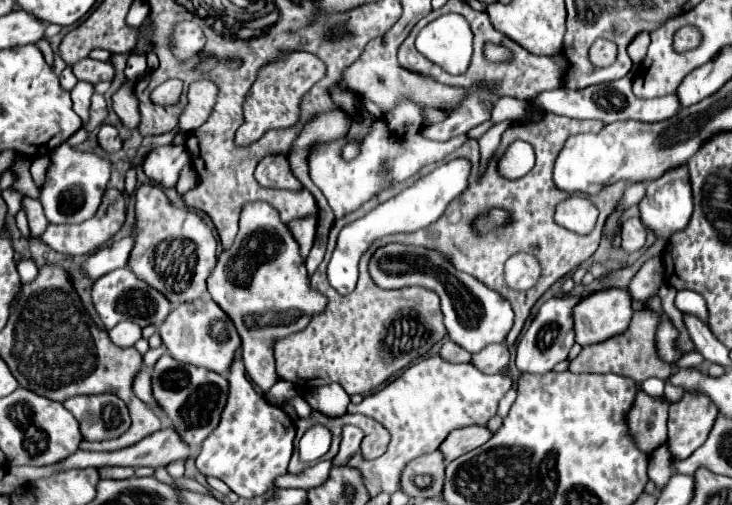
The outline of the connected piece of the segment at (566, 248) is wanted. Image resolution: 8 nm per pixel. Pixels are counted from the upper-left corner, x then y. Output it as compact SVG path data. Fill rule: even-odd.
M548 113L540 123L532 123L532 125L516 124L508 128L501 137L500 144L496 151L496 159L500 158L506 148L508 148L516 140L528 141L534 151L536 151L536 165L524 177L517 180L504 179L496 169L496 162L493 158L490 160L486 173L480 175L478 167L480 167L480 147L478 140L469 138L460 149L454 151L454 157L464 157L470 159L472 163L472 177L470 177L470 187L448 205L446 213L442 215L440 221L436 221L434 225L416 231L412 235L406 237L384 237L380 241L376 241L370 251L384 247L388 243L402 243L402 245L420 245L426 249L436 249L438 253L442 253L458 271L470 273L472 277L476 277L478 281L482 281L484 285L488 285L490 289L498 291L506 301L510 301L512 311L514 311L514 325L506 337L506 345L512 345L520 333L520 329L524 327L524 321L528 319L528 313L532 309L532 305L542 297L542 293L556 283L560 277L564 277L566 273L570 273L574 267L578 267L582 261L586 261L588 257L592 257L592 253L596 251L606 219L612 211L614 205L618 203L618 199L622 197L626 183L614 183L606 189L602 189L598 195L588 197L592 203L596 203L599 215L596 221L594 231L590 235L576 235L570 233L566 229L562 229L560 225L554 221L554 213L556 206L564 199L568 199L568 193L560 191L554 183L552 183L552 171L554 167L554 159L558 155L558 151L562 149L564 141L570 135L576 133L598 133L604 125L600 121L580 121L580 119L570 119L570 117L560 117L560 115L552 115ZM494 207L506 210L510 215L510 221L507 225L486 235L481 235L472 228L472 221L482 215L484 211L490 211ZM512 253L530 253L538 259L538 263L542 265L542 273L540 279L534 287L530 287L528 291L520 293L516 289L510 289L504 281L504 263Z

